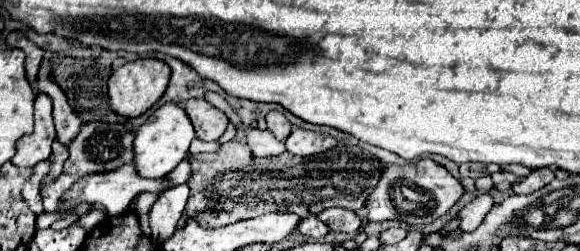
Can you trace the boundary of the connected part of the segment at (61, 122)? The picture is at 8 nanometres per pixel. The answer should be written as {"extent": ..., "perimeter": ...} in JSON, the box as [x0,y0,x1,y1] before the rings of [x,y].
{"extent":[36,61,82,145],"perimeter":[[[46,61],[40,67],[40,75],[36,81],[36,89],[40,93],[46,93],[52,103],[54,103],[54,125],[56,125],[56,139],[62,145],[70,145],[74,137],[78,137],[82,121],[80,117],[70,109],[66,95],[62,93],[62,89],[56,83],[50,83],[50,79],[46,79],[46,67],[50,67]]]}

